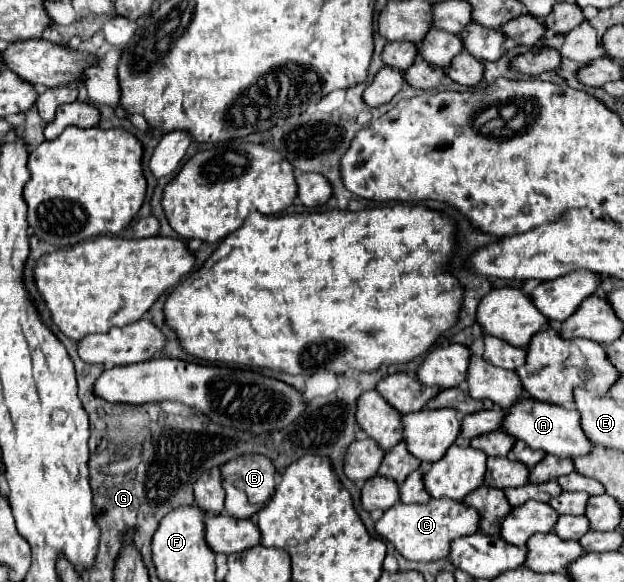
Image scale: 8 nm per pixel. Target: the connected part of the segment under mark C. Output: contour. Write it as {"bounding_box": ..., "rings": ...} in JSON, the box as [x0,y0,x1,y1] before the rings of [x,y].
{"bounding_box":[375,499,479,561],"rings":[[[431,499],[425,505],[407,505],[399,501],[383,513],[383,517],[375,523],[375,531],[383,539],[391,541],[409,561],[439,561],[449,557],[453,539],[479,531],[479,511],[453,499]]]}

